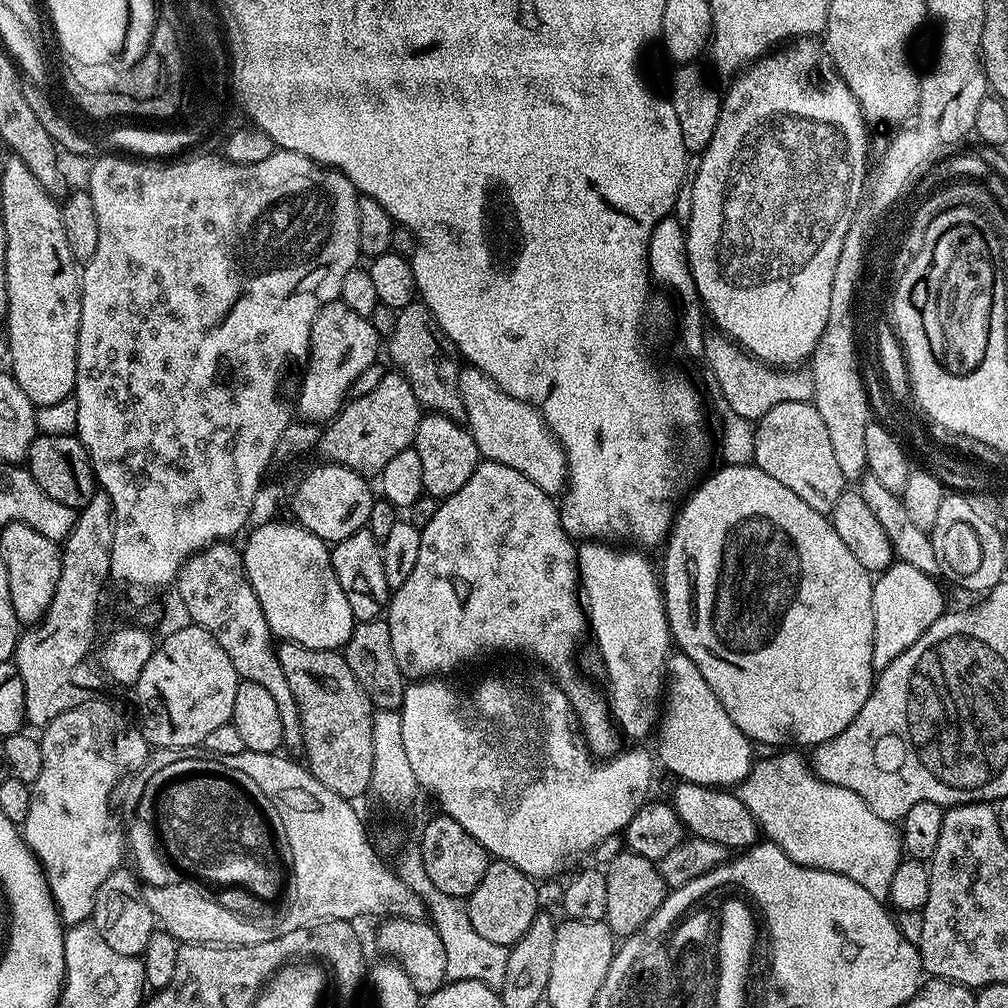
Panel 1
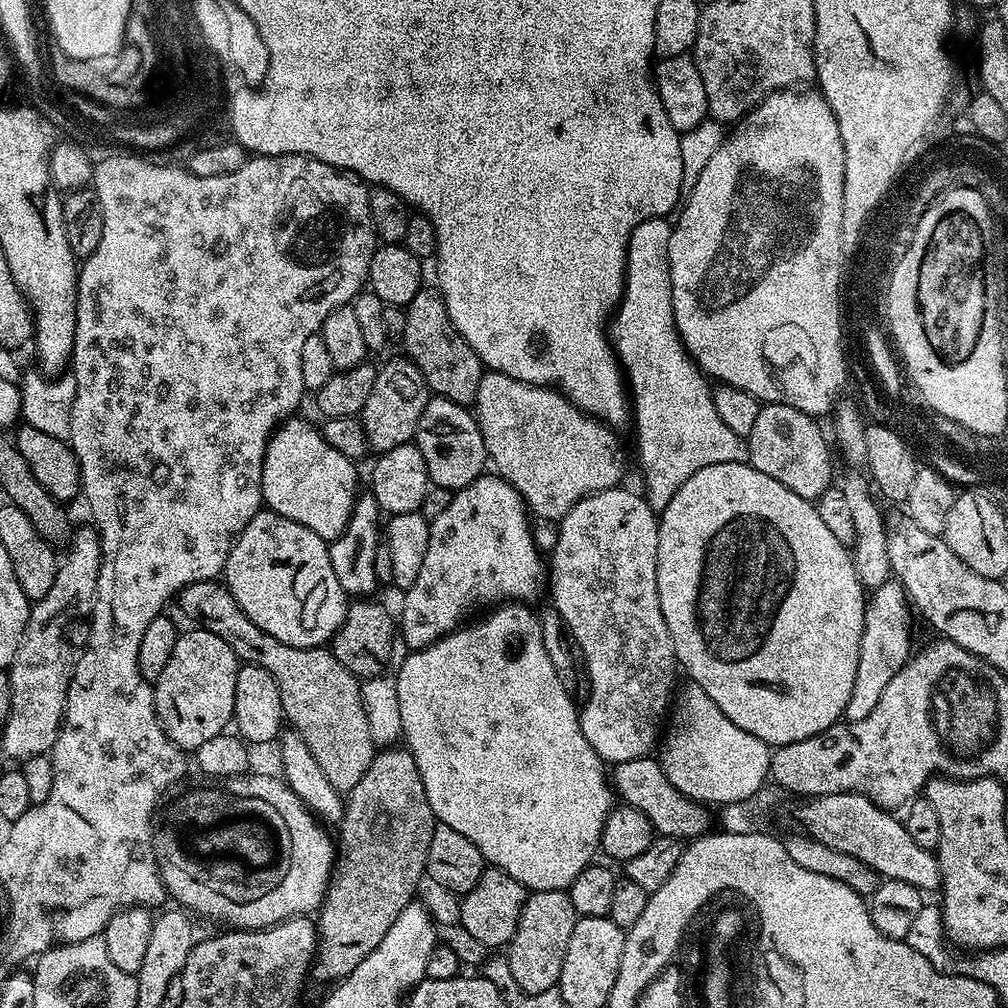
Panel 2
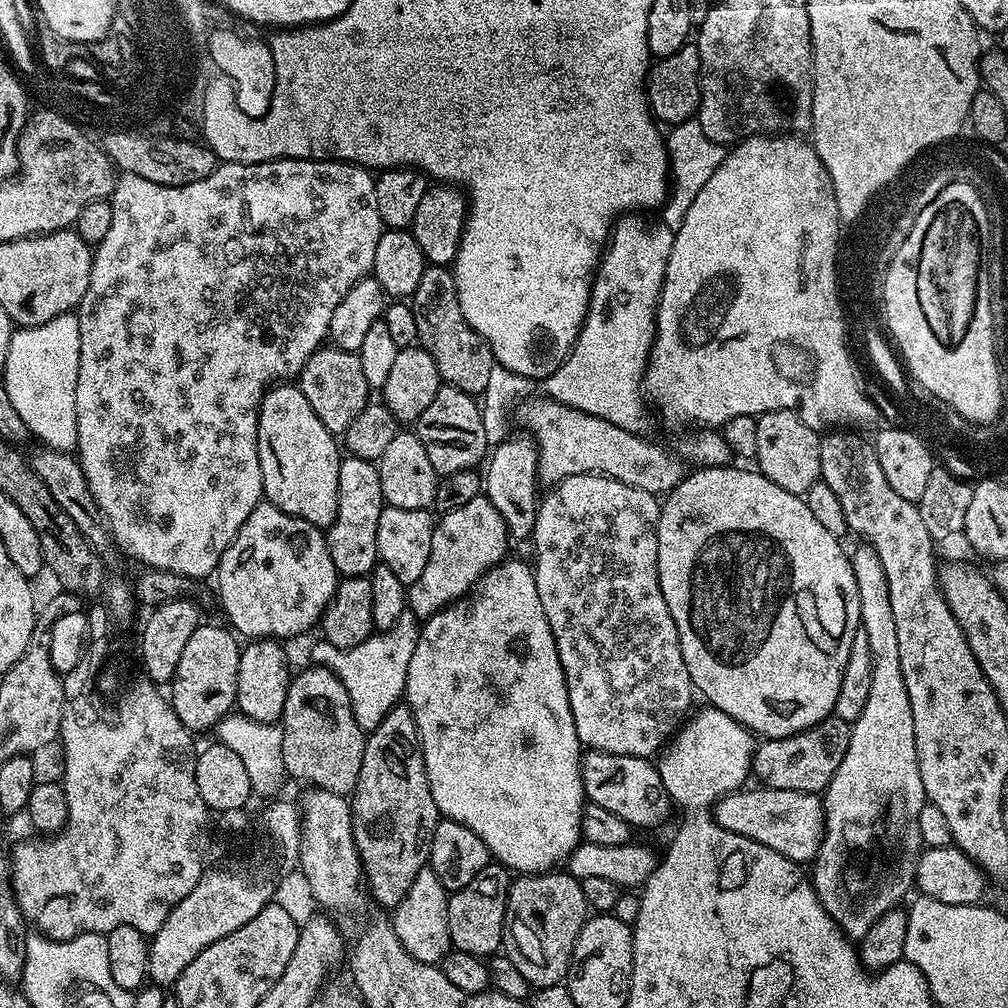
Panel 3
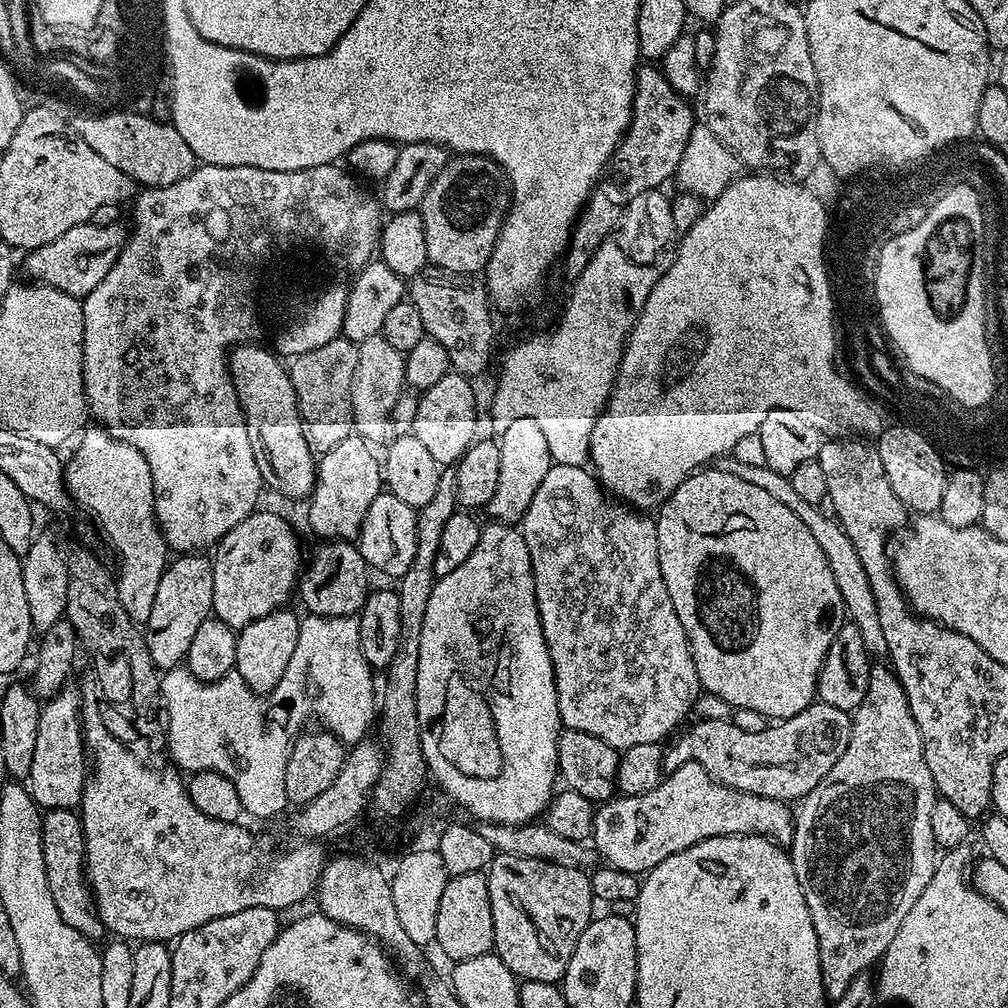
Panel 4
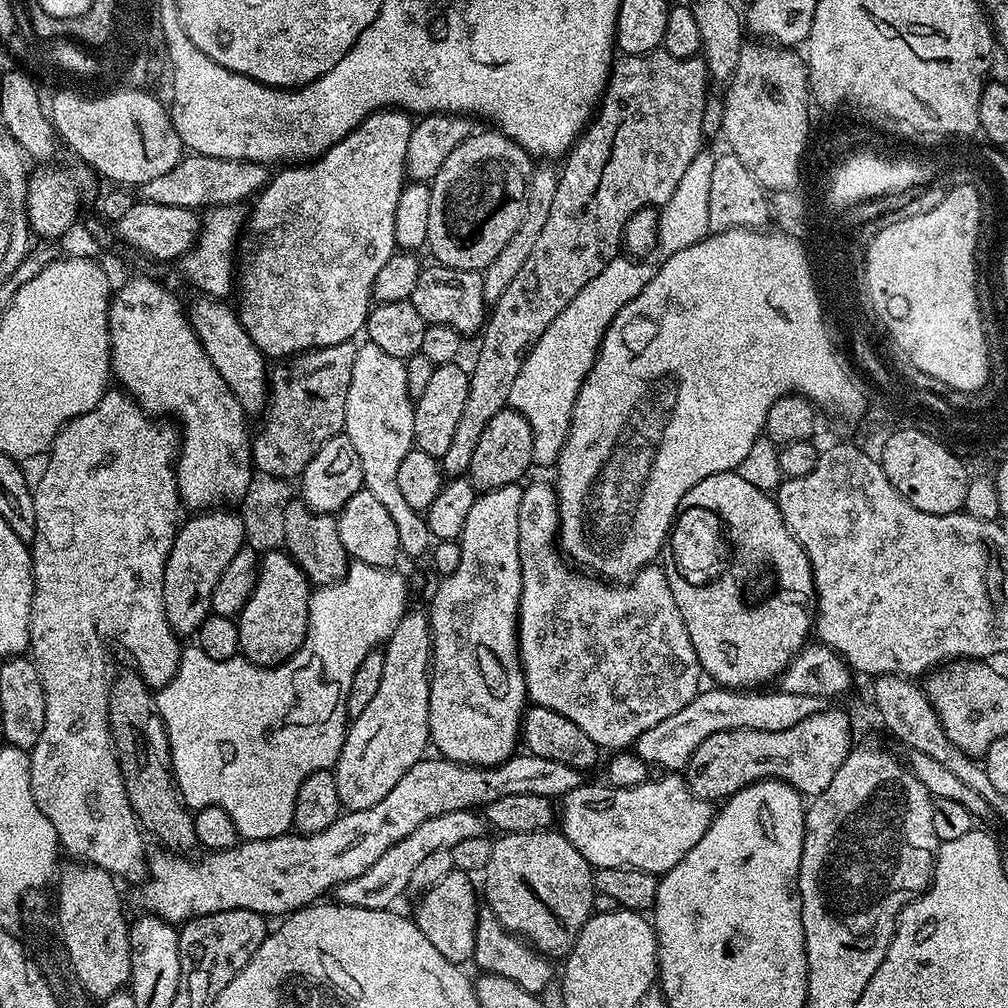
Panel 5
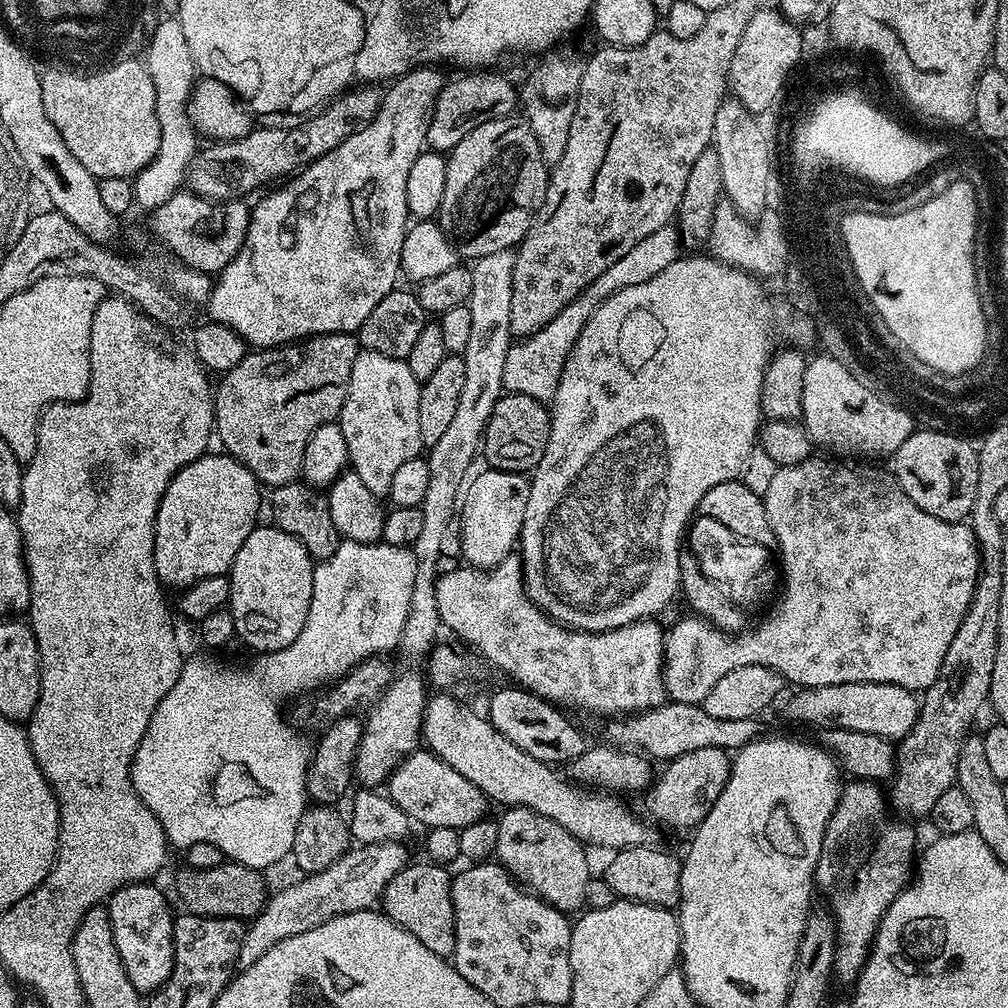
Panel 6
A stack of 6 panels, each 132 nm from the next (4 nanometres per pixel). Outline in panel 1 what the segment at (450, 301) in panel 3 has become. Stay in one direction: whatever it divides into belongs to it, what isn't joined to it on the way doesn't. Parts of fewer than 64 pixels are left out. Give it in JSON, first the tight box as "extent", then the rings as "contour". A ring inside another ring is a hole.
{"extent":[386,302,466,421],"contour":[[[413,302],[397,311],[394,334],[386,340],[386,356],[387,352],[392,359],[391,367],[410,382],[410,390],[414,390],[421,409],[451,420],[466,421],[466,406],[462,406],[462,394],[458,390],[462,357],[425,304]]]}

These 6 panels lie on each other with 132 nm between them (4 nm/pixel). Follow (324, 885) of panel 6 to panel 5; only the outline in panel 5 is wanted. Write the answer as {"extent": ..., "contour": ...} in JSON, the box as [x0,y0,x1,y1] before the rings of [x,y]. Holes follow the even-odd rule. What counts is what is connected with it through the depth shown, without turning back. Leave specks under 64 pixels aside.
{"extent":[334,808,486,910],"contour":[[[467,808],[466,810],[450,810],[450,814],[438,814],[438,818],[428,818],[418,826],[418,830],[413,830],[402,838],[402,842],[396,842],[366,870],[366,874],[358,874],[358,878],[342,882],[334,889],[335,903],[346,906],[358,906],[366,910],[378,910],[379,908],[391,909],[392,904],[403,892],[409,891],[408,883],[411,875],[418,867],[418,862],[423,862],[425,858],[434,854],[434,850],[446,850],[451,852],[458,842],[463,842],[469,838],[482,838],[486,835],[486,821],[479,811]]]}

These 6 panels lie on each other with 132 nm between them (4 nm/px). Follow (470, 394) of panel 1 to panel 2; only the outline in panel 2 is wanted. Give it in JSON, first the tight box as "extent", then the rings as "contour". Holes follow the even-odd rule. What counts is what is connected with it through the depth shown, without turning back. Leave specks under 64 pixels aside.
{"extent":[474,370,624,522],"contour":[[[491,370],[485,371],[482,382],[478,382],[478,394],[476,395],[476,403],[474,405],[474,415],[476,417],[476,425],[480,428],[480,433],[484,439],[484,445],[488,451],[488,459],[491,467],[507,482],[510,486],[514,486],[514,490],[518,490],[518,494],[524,499],[525,505],[533,517],[536,516],[540,520],[553,520],[559,522],[563,520],[564,515],[568,513],[572,507],[576,505],[584,496],[588,496],[592,492],[600,492],[604,488],[614,488],[621,483],[620,480],[624,476],[624,452],[620,449],[620,440],[615,436],[613,429],[609,425],[599,421],[594,416],[588,415],[580,408],[575,408],[568,401],[567,396],[563,396],[557,389],[547,387],[543,384],[527,384],[518,378],[510,378],[501,372]]]}

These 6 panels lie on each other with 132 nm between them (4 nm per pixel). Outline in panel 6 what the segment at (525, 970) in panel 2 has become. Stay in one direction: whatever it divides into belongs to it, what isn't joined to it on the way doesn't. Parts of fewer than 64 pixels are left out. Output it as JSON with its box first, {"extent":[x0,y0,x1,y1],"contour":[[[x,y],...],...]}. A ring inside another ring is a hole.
{"extent":[495,807,592,914],"contour":[[[507,807],[501,817],[497,817],[498,842],[496,843],[495,857],[500,866],[505,868],[510,876],[523,885],[526,885],[535,894],[543,897],[548,904],[553,904],[565,914],[572,913],[572,910],[580,909],[585,905],[585,890],[589,880],[592,878],[590,864],[585,851],[585,845],[570,834],[565,827],[559,826],[552,818],[528,807]]]}

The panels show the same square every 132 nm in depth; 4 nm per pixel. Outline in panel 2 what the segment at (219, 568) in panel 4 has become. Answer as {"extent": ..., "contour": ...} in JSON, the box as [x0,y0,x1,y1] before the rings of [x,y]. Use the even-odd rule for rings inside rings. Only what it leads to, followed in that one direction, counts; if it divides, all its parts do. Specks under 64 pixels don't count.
{"extent":[222,510,346,648],"contour":[[[261,510],[232,543],[224,563],[222,583],[238,606],[266,634],[299,648],[327,645],[339,630],[346,611],[346,593],[330,566],[329,541],[318,538],[290,518]]]}

